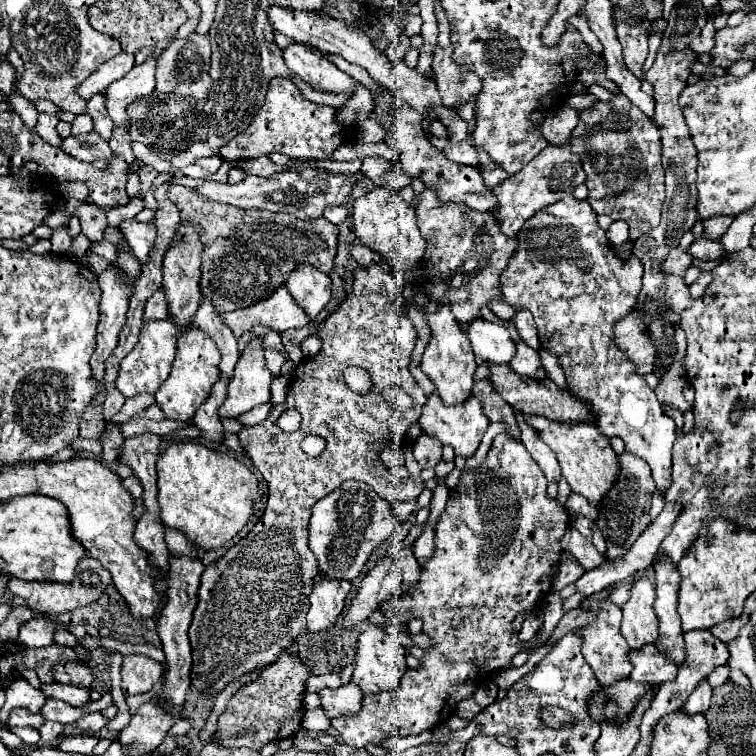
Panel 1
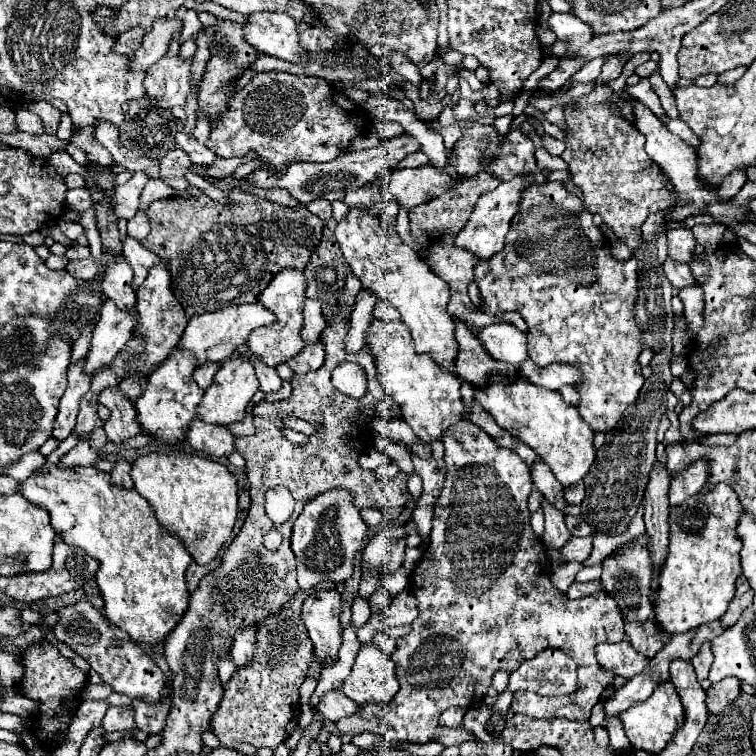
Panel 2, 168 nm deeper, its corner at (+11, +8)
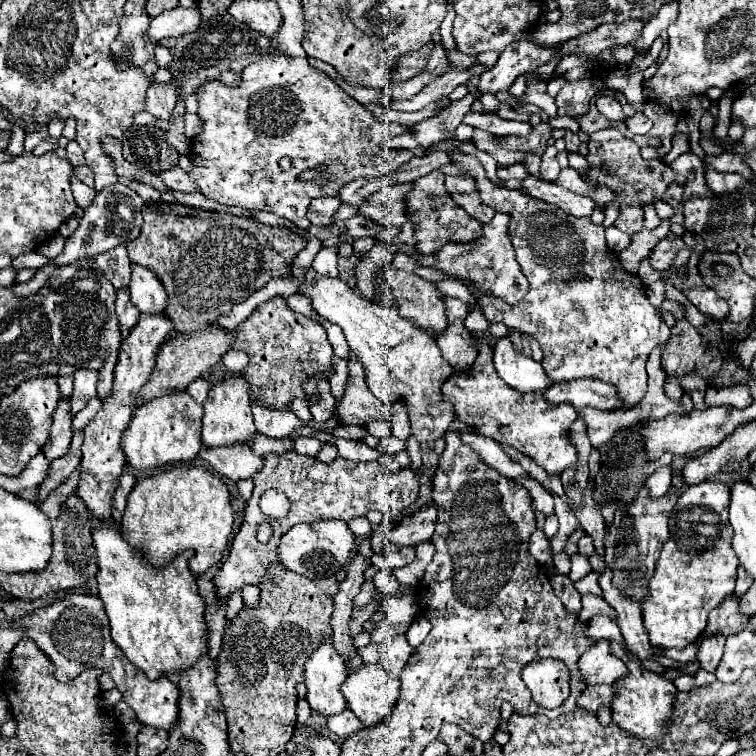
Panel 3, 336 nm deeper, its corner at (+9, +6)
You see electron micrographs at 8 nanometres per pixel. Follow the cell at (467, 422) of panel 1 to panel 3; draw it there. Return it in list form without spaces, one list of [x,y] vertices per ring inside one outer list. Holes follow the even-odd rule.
[[[311,268],[305,274],[301,294],[309,296],[319,316],[343,328],[349,348],[365,366],[365,382],[381,402],[403,402],[411,422],[411,434],[419,444],[431,444],[445,436],[455,418],[455,408],[441,396],[441,386],[451,378],[451,364],[441,356],[441,350],[429,334],[421,332],[413,322],[403,320],[397,308],[387,308],[361,298],[339,278],[315,274]]]

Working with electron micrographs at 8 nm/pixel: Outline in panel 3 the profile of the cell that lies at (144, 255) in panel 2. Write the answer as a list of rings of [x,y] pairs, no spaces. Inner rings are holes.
[[[131,264],[129,292],[131,292],[131,302],[145,314],[163,312],[167,306],[167,292],[161,280],[157,280],[155,272],[139,264]]]

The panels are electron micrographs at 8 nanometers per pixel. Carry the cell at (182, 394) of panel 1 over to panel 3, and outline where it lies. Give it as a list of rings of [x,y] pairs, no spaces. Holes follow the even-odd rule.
[[[169,392],[153,402],[141,404],[135,410],[121,442],[127,462],[133,468],[145,470],[169,462],[193,460],[203,446],[199,444],[201,418],[203,418],[203,406],[195,404],[195,400],[191,400],[185,392]]]

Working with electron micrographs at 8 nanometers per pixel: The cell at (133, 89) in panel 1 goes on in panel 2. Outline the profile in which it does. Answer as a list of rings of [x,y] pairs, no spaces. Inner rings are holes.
[[[157,18],[151,32],[143,36],[141,48],[135,52],[133,70],[149,70],[157,60],[161,60],[175,38],[175,34],[181,34],[183,22],[179,18]]]

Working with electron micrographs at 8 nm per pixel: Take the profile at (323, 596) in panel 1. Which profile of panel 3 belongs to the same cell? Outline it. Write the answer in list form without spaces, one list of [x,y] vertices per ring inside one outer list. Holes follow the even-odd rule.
[[[329,636],[327,640],[323,640],[321,648],[317,648],[305,662],[309,706],[323,716],[331,716],[347,708],[345,696],[339,690],[345,678],[345,660],[341,654],[337,654],[333,636]]]

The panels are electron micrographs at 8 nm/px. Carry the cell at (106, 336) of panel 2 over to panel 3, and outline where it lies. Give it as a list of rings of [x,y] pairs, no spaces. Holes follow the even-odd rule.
[[[77,370],[75,372],[75,382],[73,382],[75,388],[71,394],[71,412],[73,414],[83,410],[87,402],[97,396],[97,390],[95,390],[97,380],[99,380],[99,372],[95,370]]]

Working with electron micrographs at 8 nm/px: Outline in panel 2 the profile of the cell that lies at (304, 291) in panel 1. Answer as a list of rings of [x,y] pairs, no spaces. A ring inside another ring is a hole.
[[[283,270],[281,274],[277,274],[277,278],[273,278],[273,282],[269,282],[269,286],[259,294],[259,302],[277,316],[277,322],[271,326],[263,326],[263,328],[255,328],[245,344],[249,348],[249,352],[265,362],[271,368],[277,368],[279,364],[285,364],[287,360],[295,358],[305,342],[301,338],[301,328],[303,328],[303,300],[305,300],[305,276],[299,270]]]

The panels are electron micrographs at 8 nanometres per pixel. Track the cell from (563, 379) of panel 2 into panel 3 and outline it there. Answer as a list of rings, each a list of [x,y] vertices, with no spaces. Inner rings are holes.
[[[583,378],[583,380],[563,380],[551,384],[547,392],[541,392],[551,404],[569,402],[577,410],[583,406],[593,406],[599,410],[617,410],[621,406],[615,388],[603,380]]]

